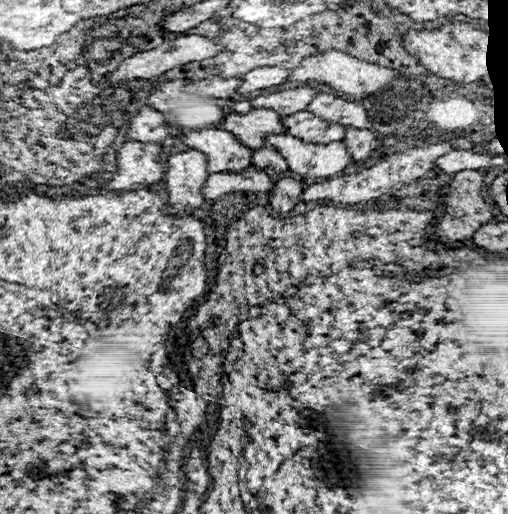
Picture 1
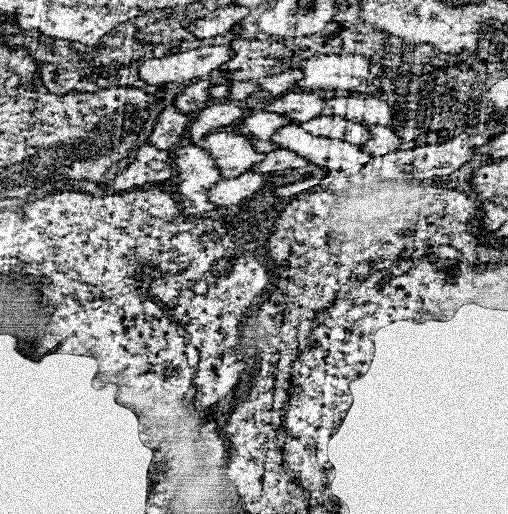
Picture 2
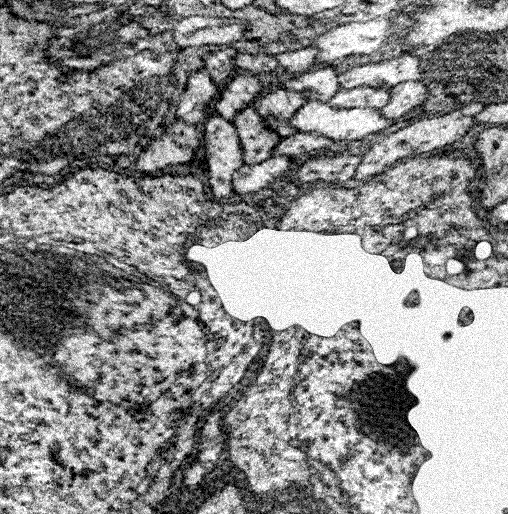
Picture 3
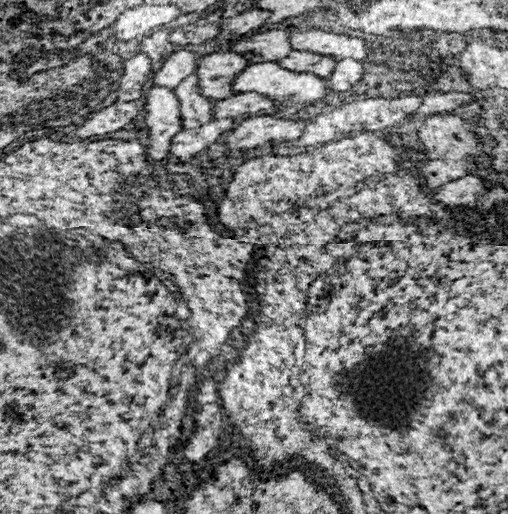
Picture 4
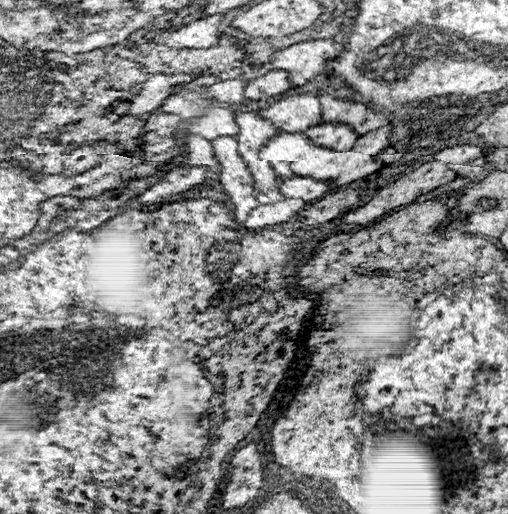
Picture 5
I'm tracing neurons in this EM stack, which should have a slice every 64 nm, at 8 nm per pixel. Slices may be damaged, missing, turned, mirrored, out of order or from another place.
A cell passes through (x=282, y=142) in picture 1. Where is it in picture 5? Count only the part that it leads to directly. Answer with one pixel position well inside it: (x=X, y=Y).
(x=331, y=161)

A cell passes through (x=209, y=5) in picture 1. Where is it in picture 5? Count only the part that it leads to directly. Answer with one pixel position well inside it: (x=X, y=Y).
(x=202, y=33)

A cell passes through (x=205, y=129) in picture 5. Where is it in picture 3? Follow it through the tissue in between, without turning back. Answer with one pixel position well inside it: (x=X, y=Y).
(x=240, y=91)

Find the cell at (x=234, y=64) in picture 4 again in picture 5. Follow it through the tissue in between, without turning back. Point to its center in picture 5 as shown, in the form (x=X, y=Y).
(x=253, y=130)

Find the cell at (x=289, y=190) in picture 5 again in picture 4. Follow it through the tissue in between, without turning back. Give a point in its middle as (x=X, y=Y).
(x=248, y=104)

